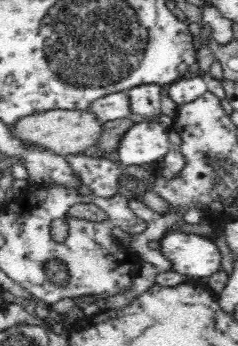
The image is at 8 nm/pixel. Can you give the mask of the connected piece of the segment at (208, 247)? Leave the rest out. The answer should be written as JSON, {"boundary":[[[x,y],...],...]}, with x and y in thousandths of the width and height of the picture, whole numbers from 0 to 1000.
{"boundary":[[[752,668],[697,676],[668,699],[664,723],[723,760],[714,780],[782,798],[782,806],[798,806],[798,812],[908,792],[908,783],[929,772],[924,723],[891,688]]]}

